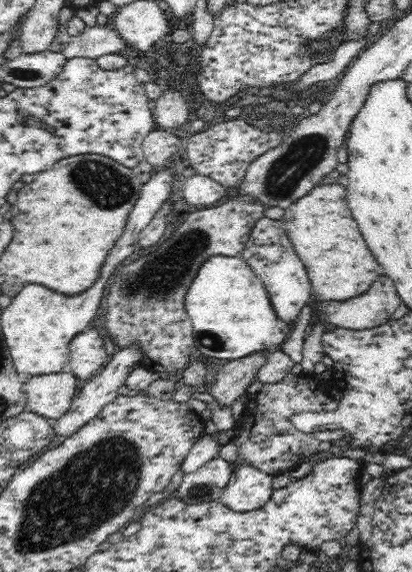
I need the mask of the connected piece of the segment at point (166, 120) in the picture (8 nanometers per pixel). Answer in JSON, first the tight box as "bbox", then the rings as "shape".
{"bbox":[152,89,192,131],"shape":[[[169,89],[155,100],[155,109],[152,112],[157,128],[168,131],[173,131],[192,119],[183,95]]]}

